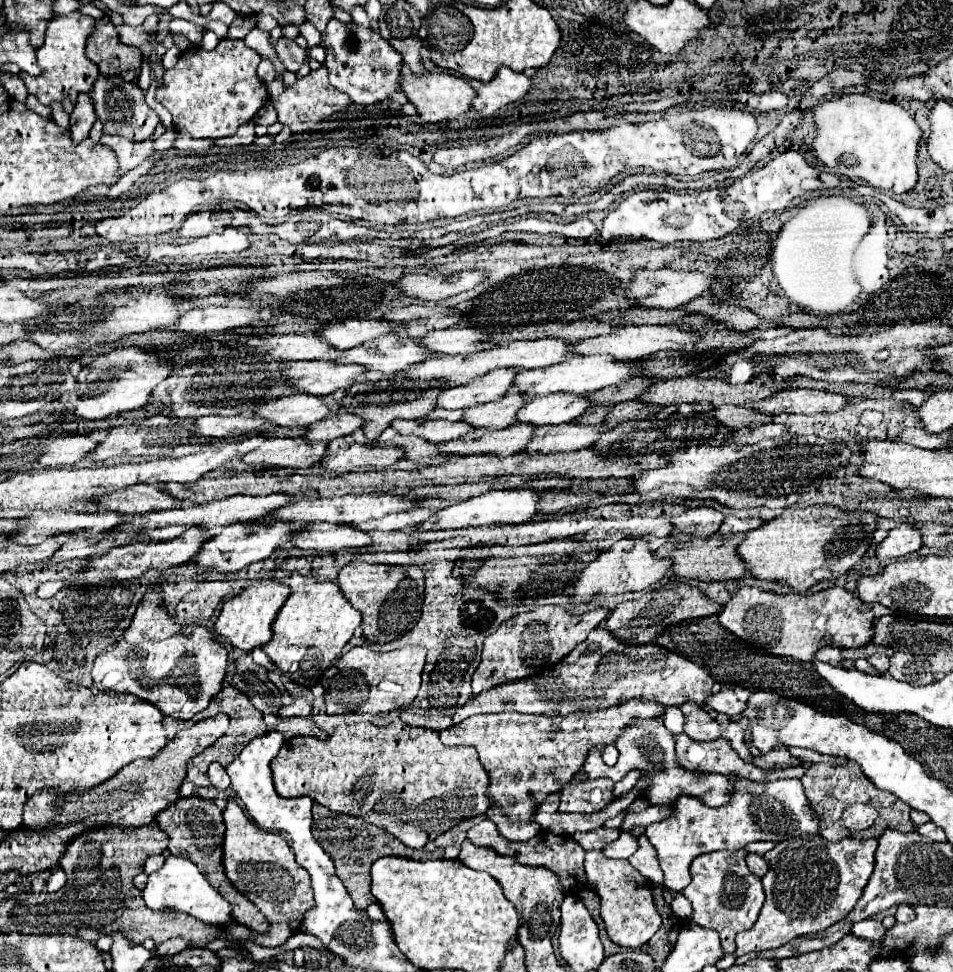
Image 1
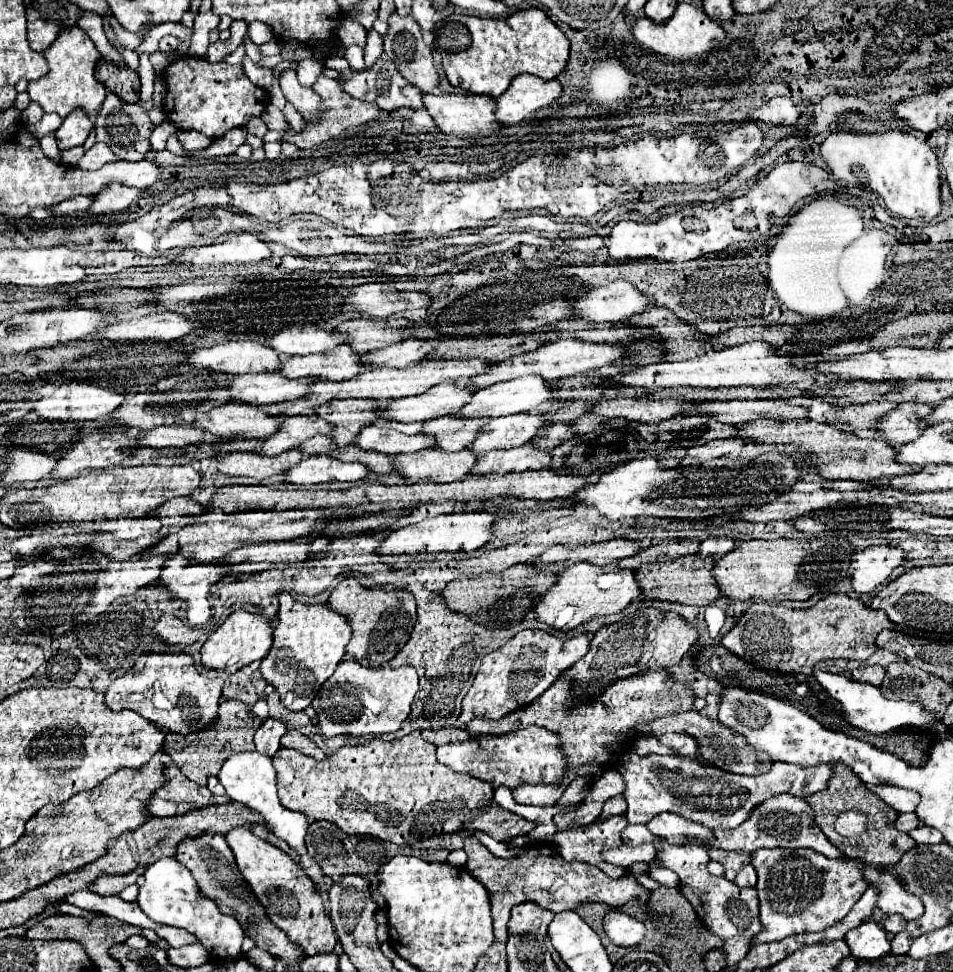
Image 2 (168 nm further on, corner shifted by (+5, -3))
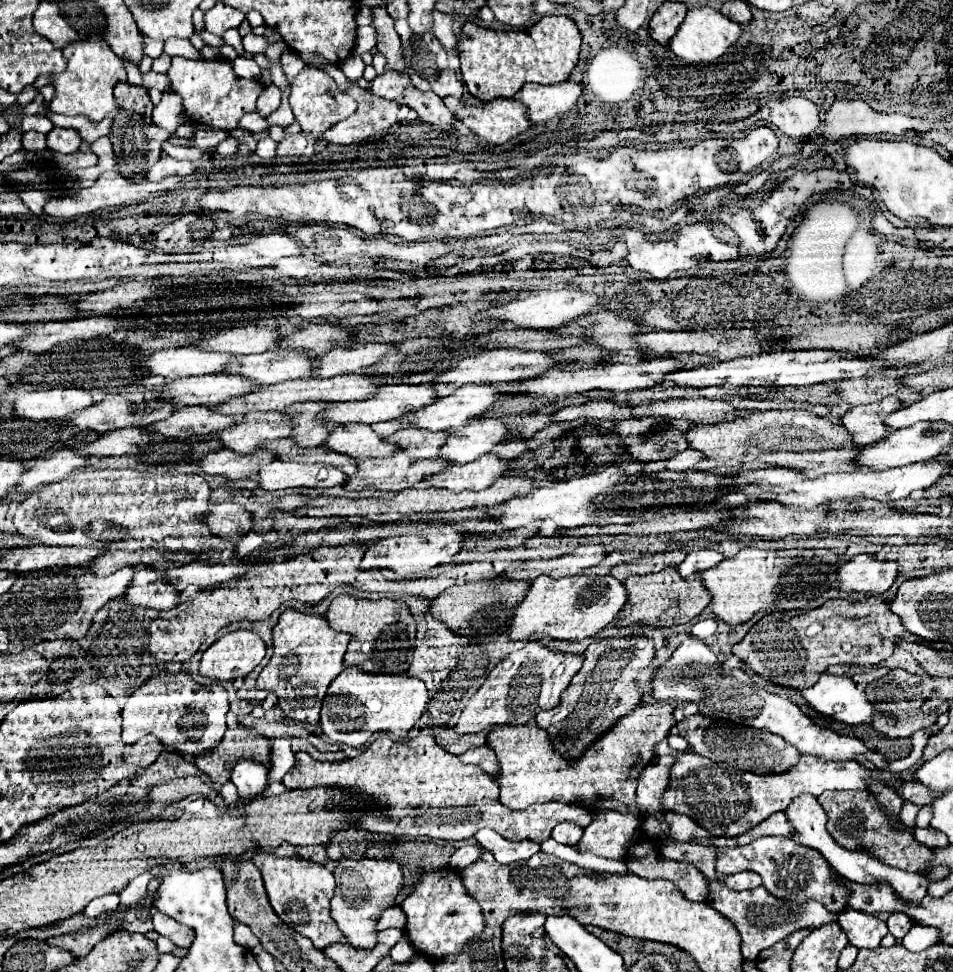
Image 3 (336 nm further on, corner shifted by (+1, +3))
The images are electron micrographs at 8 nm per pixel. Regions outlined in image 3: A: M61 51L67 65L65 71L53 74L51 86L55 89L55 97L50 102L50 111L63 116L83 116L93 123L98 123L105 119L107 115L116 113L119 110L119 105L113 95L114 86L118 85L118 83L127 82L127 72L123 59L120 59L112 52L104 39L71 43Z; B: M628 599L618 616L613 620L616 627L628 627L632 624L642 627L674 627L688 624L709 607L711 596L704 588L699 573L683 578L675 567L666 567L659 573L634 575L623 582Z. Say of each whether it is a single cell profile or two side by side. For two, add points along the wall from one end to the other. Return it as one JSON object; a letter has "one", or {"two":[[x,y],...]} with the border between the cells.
{"A":"one","B":"one"}

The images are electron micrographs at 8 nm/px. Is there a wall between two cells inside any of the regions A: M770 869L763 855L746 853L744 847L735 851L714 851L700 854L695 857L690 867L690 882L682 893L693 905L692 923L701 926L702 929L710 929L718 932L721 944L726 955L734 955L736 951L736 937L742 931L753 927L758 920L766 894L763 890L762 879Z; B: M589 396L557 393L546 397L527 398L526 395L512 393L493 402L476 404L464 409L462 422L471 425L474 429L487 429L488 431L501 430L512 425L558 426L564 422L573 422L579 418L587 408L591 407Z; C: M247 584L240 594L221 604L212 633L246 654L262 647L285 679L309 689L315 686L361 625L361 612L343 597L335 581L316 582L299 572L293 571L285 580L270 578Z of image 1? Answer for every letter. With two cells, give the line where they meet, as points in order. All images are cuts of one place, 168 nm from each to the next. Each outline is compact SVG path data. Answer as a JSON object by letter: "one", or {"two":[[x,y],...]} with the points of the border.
{"A":{"two":[[748,853],[744,858],[748,871],[761,879]]},"B":{"two":[[527,398],[513,416],[514,424]]},"C":{"two":[[285,580],[284,582],[289,589],[288,596],[272,623],[272,638],[262,647]]}}

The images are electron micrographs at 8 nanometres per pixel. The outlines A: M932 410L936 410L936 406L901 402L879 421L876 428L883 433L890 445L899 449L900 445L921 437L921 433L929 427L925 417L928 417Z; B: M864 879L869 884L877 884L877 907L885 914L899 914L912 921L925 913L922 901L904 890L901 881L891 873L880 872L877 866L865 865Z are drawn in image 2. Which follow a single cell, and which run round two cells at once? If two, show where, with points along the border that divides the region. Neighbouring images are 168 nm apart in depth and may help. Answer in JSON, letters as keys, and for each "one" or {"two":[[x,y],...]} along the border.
{"A":"one","B":"one"}

